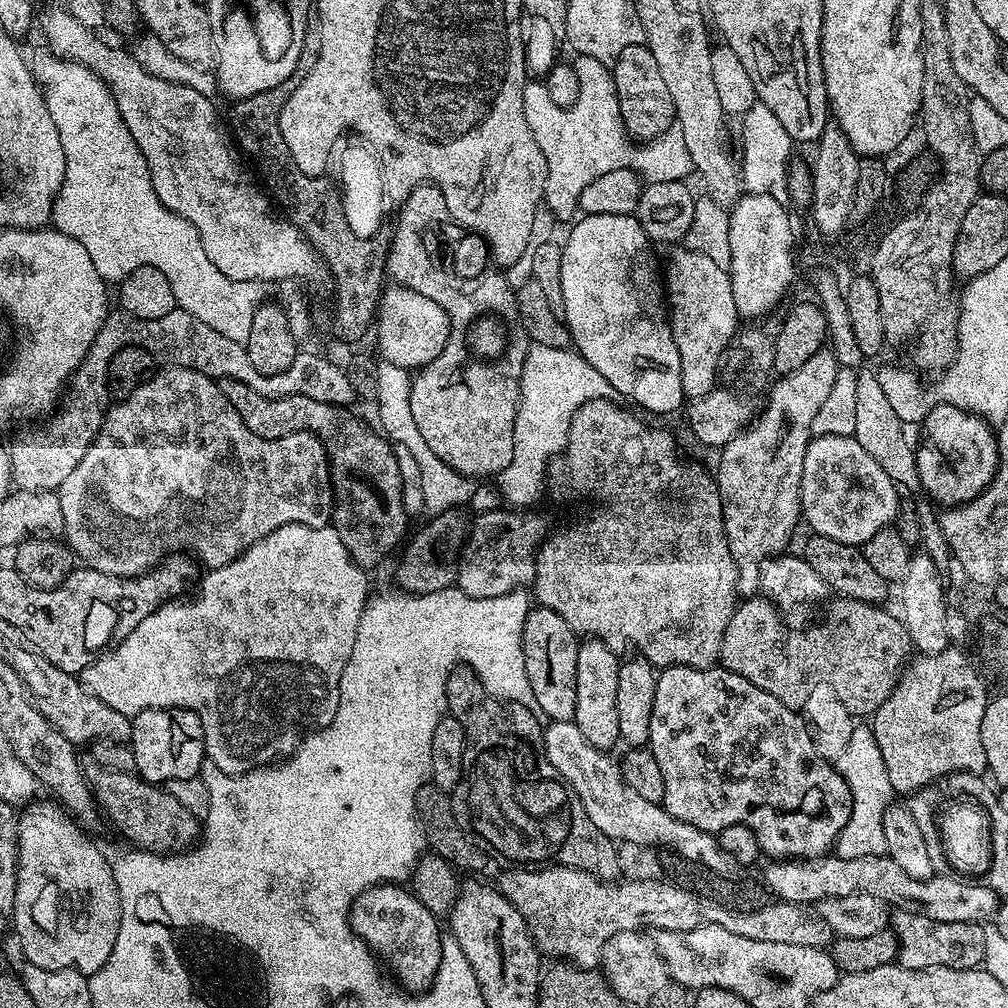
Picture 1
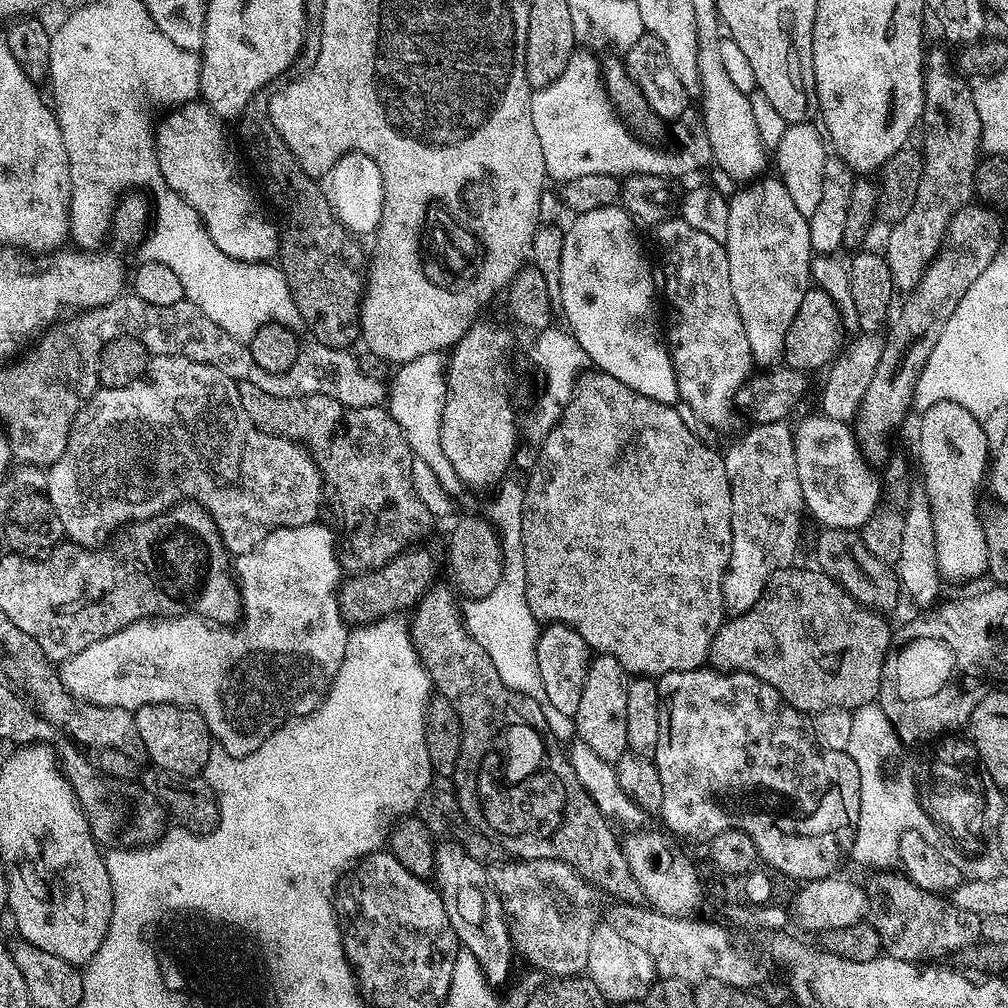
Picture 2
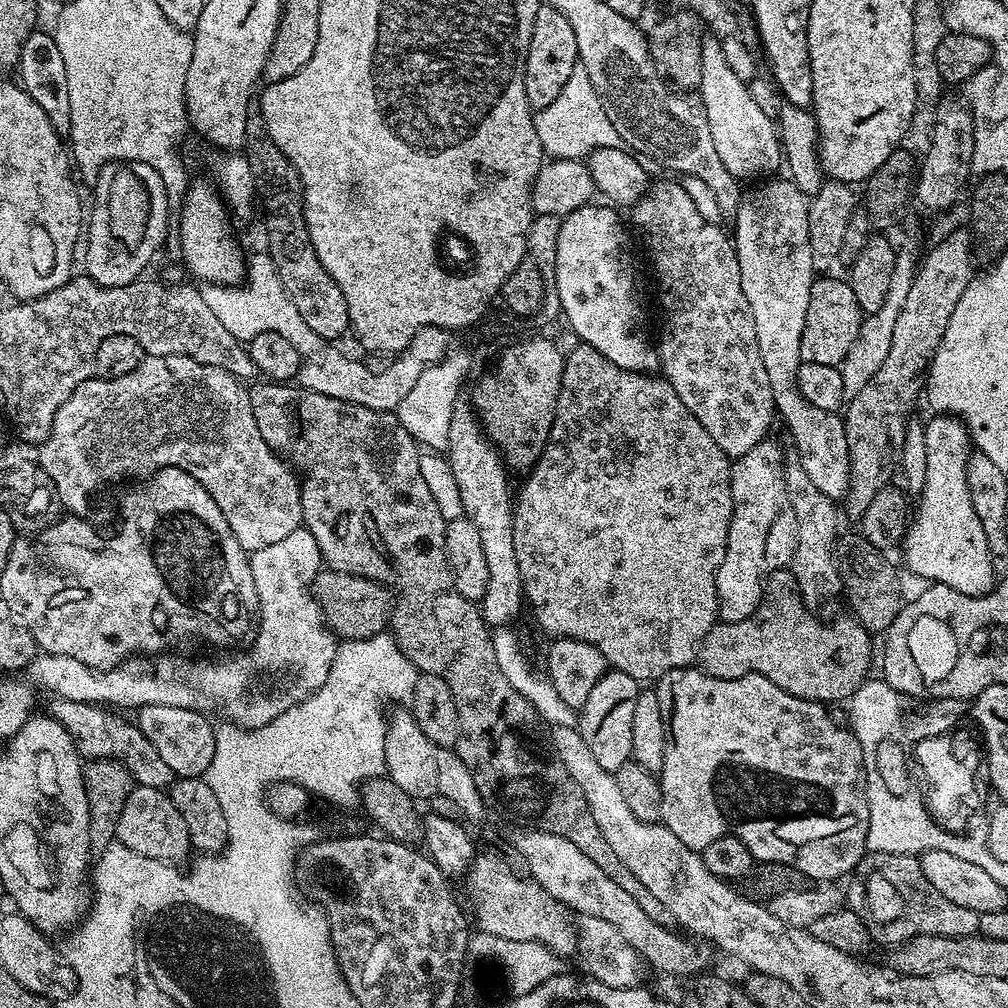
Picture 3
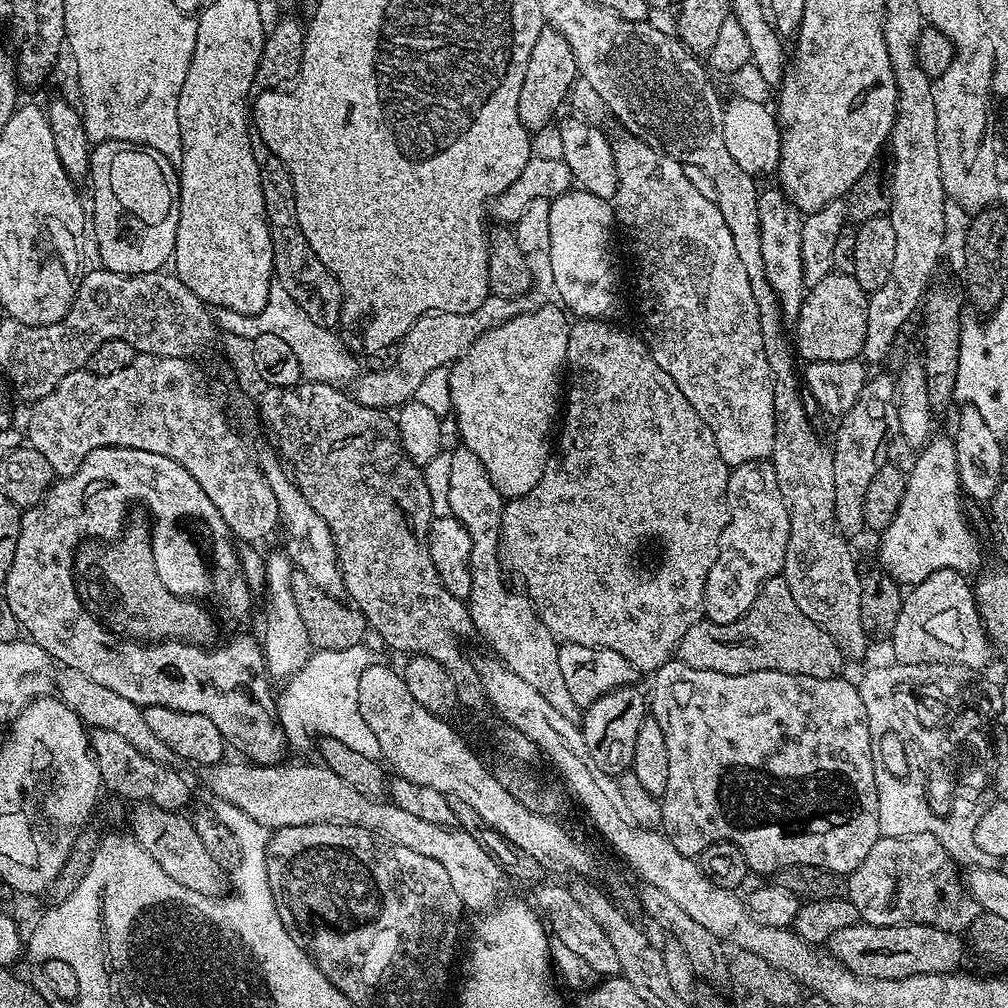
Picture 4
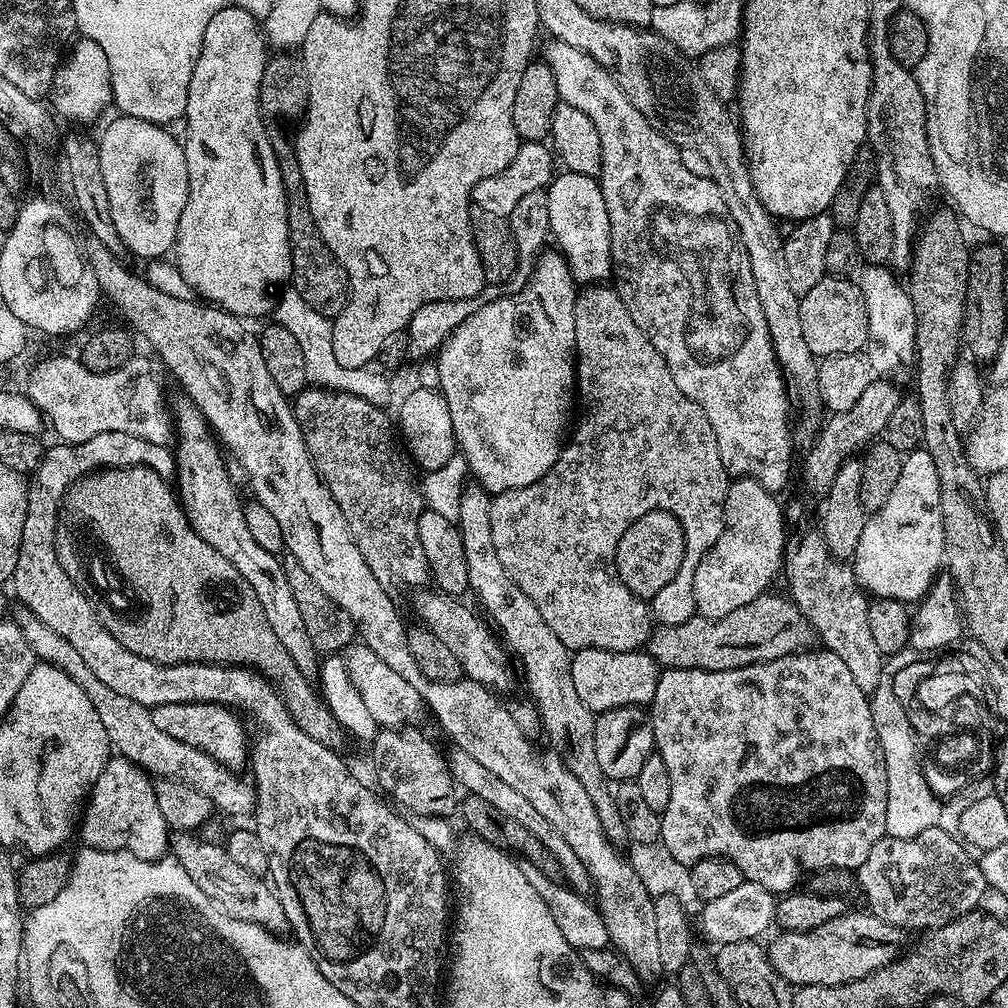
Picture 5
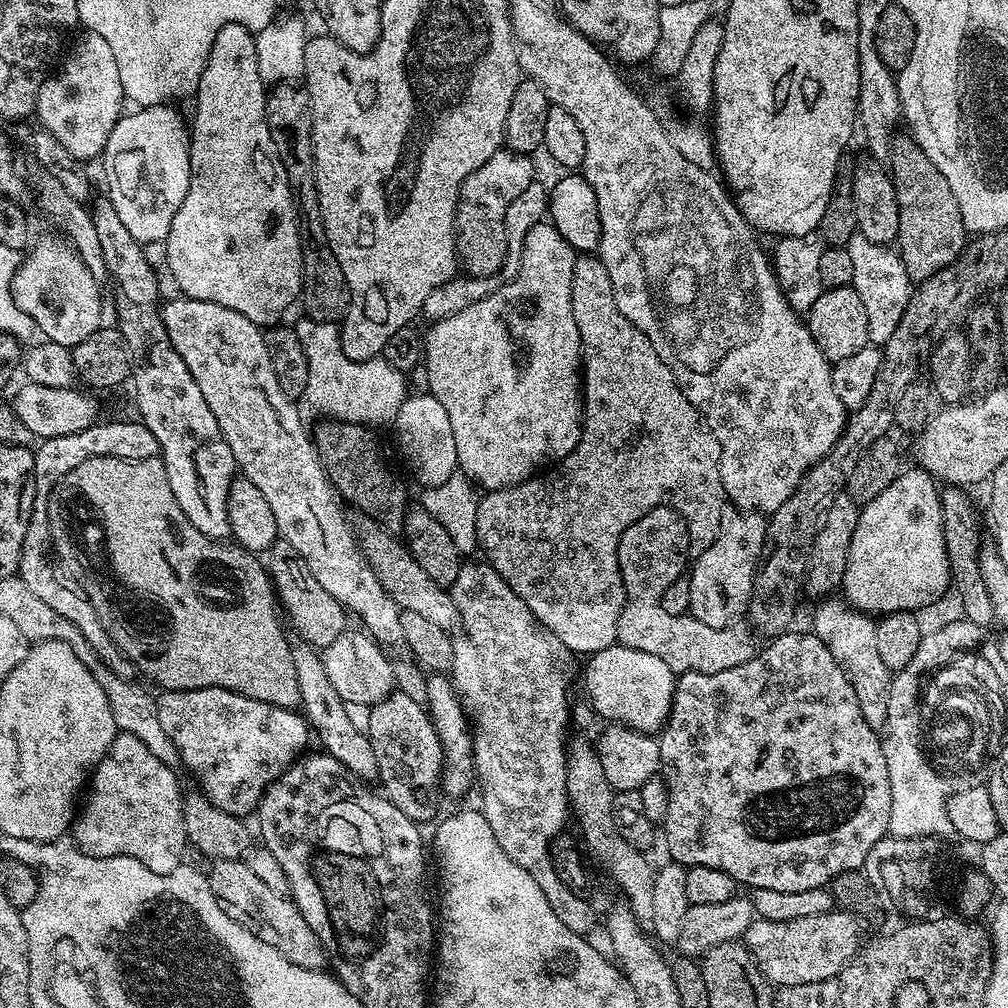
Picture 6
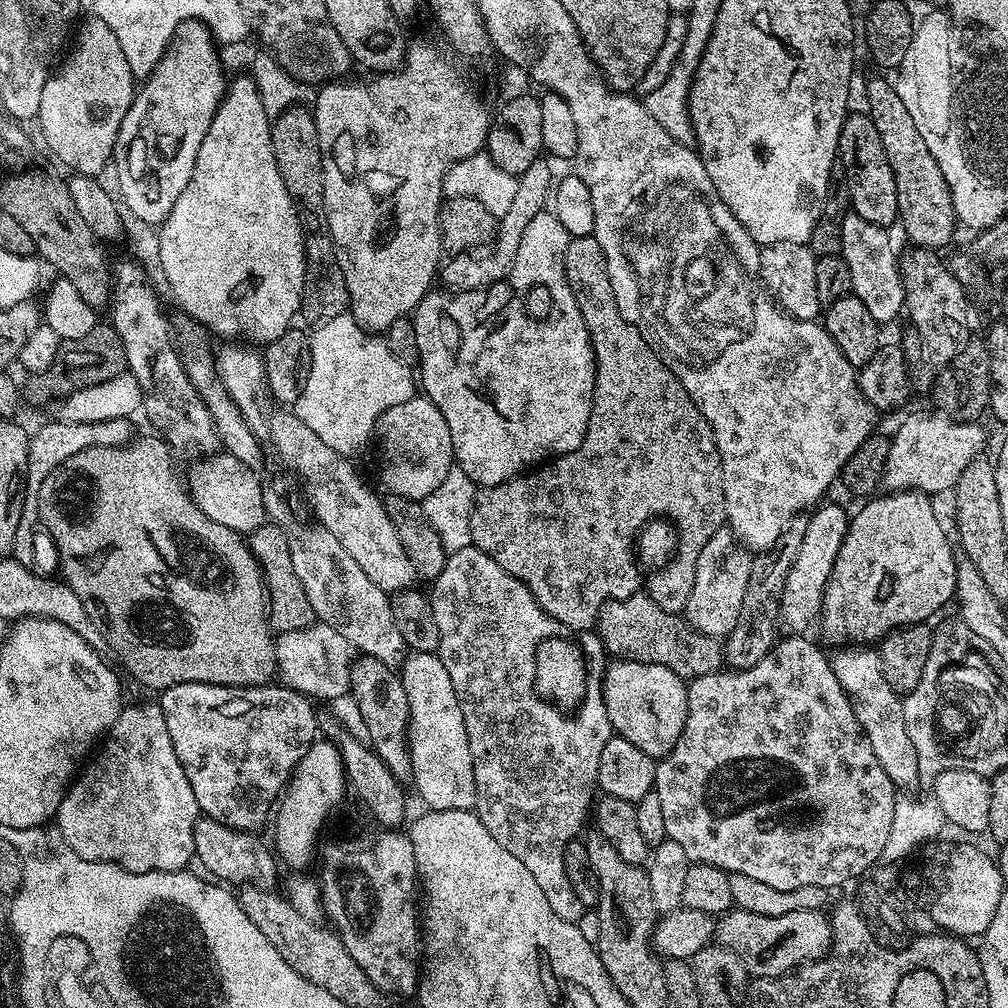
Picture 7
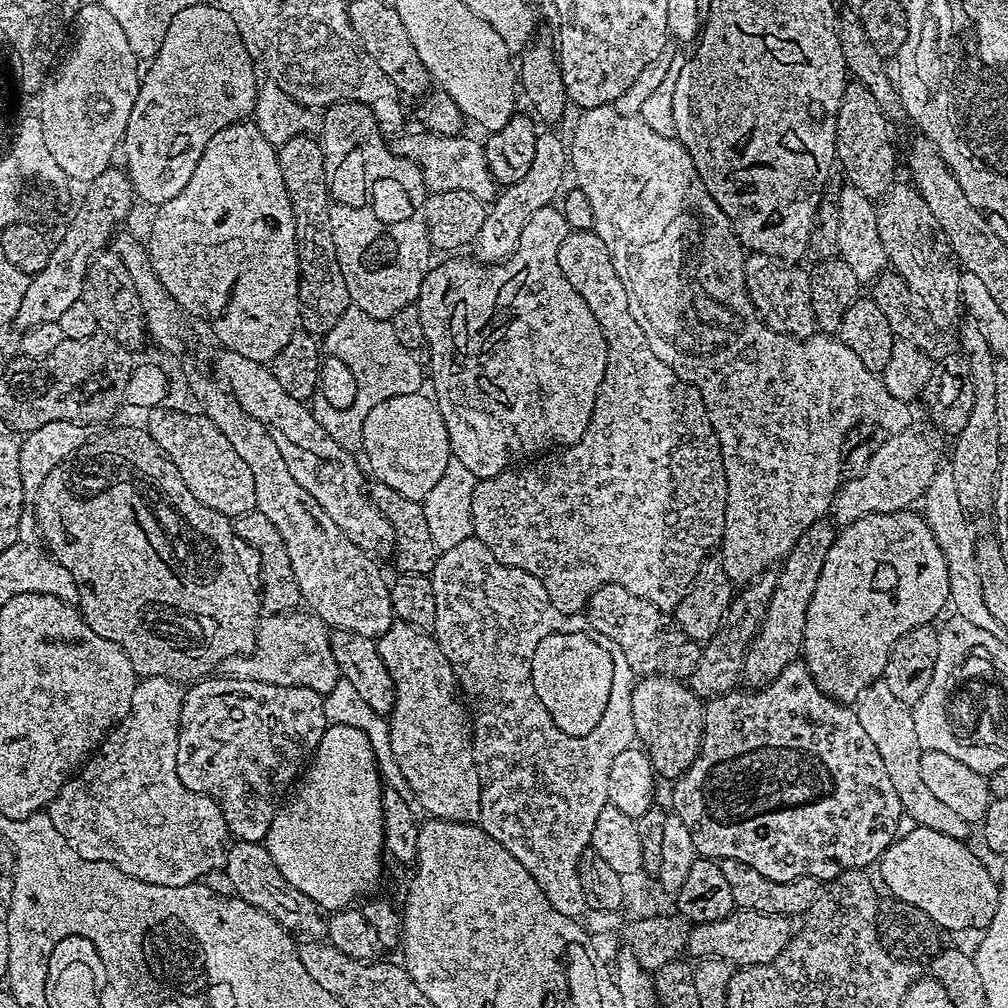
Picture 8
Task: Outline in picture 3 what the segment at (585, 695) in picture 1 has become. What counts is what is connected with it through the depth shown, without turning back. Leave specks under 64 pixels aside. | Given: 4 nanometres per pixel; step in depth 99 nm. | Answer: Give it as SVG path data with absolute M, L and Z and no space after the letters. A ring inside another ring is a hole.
M609 670L604 673L602 678L598 678L598 683L594 690L586 698L586 702L578 709L578 730L586 742L590 754L594 754L598 766L602 770L610 773L616 773L623 764L632 760L632 739L634 738L634 706L638 702L638 694L642 690L641 681L630 678L630 674Z

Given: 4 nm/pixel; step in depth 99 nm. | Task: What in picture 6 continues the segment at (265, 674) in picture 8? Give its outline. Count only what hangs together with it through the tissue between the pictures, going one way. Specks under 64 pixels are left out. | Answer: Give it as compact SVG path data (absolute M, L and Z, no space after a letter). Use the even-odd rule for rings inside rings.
M345 630L334 642L322 649L322 659L326 678L330 678L330 683L334 690L344 700L345 704L366 704L374 705L382 698L386 698L394 690L396 683L393 672L393 661L384 657L385 649L364 630L352 632Z

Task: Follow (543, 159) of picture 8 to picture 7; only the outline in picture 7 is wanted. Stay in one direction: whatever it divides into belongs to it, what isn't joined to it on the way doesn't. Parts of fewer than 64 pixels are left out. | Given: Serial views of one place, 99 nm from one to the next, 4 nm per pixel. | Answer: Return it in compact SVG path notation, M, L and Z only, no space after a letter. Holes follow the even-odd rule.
M543 159L534 162L530 170L526 170L518 178L518 190L514 194L512 204L506 210L506 214L499 217L498 231L494 243L491 245L488 260L471 260L471 255L460 254L452 261L445 263L438 273L438 280L445 289L453 293L458 292L479 292L491 289L501 282L507 281L512 275L512 267L518 254L518 246L522 242L522 234L526 231L526 226L534 222L534 218L539 212L545 211L550 200L550 193L554 188L554 175L550 169L544 165Z

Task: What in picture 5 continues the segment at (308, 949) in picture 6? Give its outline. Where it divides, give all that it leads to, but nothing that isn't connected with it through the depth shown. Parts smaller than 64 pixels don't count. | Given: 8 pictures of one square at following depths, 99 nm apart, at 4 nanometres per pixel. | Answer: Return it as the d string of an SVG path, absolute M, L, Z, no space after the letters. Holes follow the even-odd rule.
M178 832L170 840L170 856L182 870L210 898L216 907L221 908L235 920L257 924L270 932L283 933L288 928L288 919L278 902L275 891L261 877L252 876L238 862L230 859L227 847L211 844L208 840L199 840L199 835L190 832Z

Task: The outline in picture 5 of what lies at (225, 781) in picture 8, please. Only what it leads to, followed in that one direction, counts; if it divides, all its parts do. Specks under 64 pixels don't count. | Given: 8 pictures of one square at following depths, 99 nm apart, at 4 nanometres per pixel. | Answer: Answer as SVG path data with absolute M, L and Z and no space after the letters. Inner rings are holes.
M167 704L152 709L158 730L210 754L223 768L240 770L250 760L250 740L245 725L235 711L220 704Z

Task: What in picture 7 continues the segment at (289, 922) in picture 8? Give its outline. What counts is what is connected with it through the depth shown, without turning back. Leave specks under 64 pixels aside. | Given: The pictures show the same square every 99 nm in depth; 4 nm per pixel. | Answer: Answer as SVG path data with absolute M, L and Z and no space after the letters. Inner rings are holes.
M201 818L194 826L195 859L205 868L205 873L211 874L217 881L227 882L232 886L255 886L271 889L276 880L277 857L273 849L268 848L259 840L259 835L243 832L237 828L226 826L217 820Z

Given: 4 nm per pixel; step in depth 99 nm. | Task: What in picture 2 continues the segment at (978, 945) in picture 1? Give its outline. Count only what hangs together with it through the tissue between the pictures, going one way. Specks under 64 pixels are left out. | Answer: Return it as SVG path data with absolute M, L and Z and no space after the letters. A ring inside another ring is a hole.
M876 870L868 881L863 881L864 899L866 901L866 920L874 926L880 939L883 955L893 956L895 960L919 961L919 956L927 952L948 952L953 949L967 948L981 939L980 922L982 917L962 910L962 906L953 904L951 899L935 892L922 890L911 877L900 870Z

